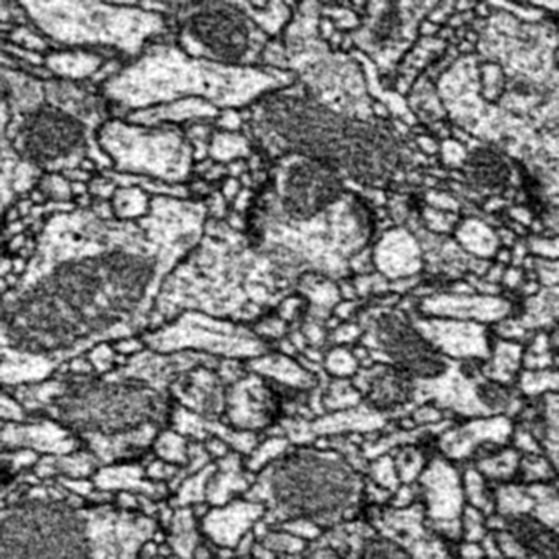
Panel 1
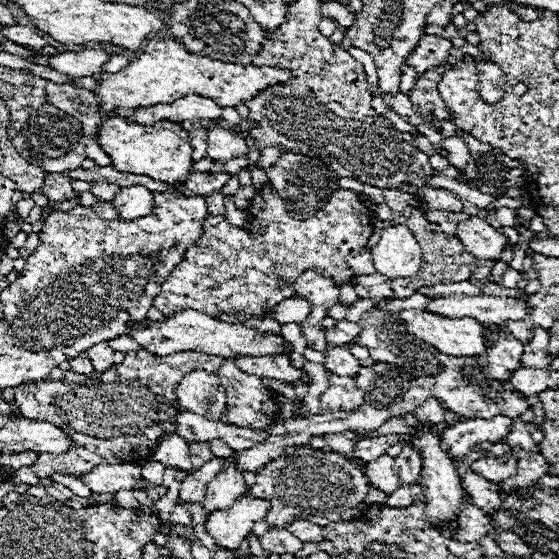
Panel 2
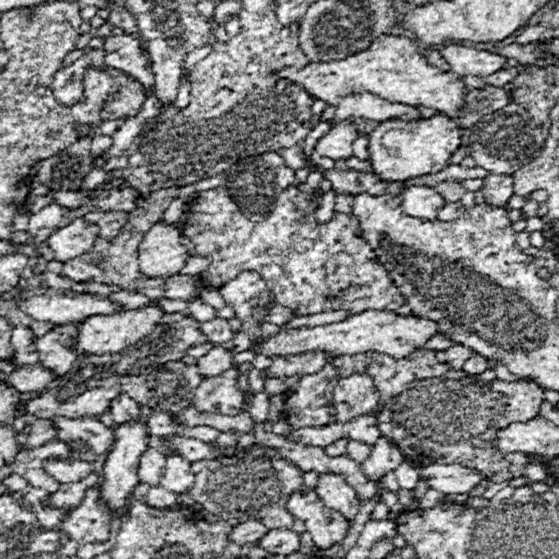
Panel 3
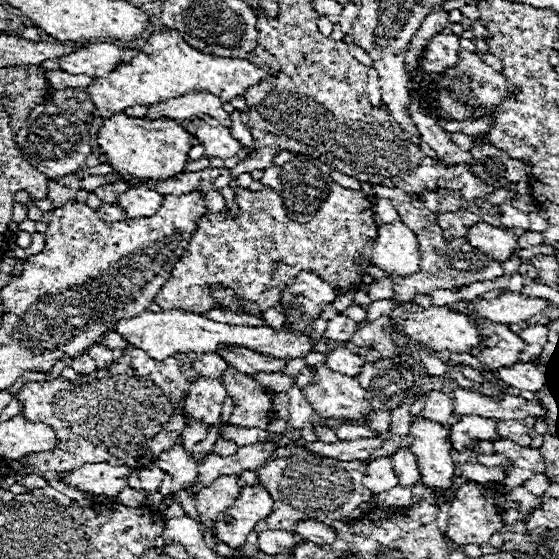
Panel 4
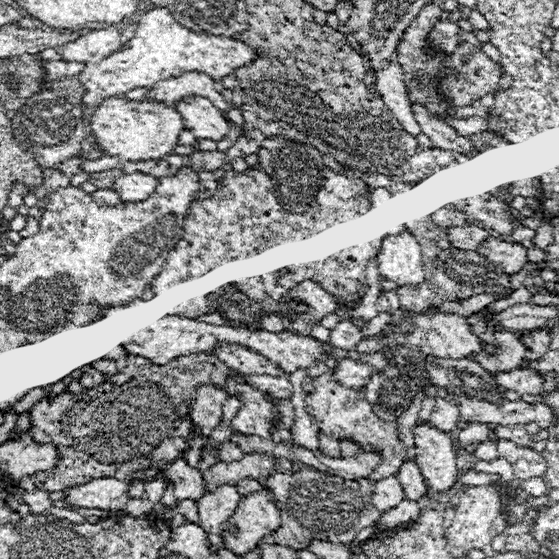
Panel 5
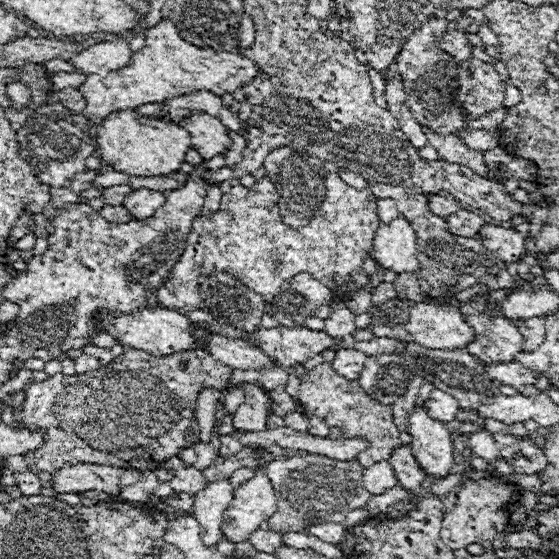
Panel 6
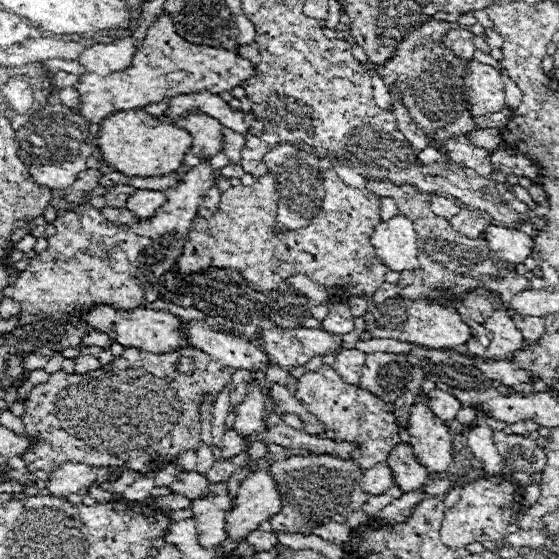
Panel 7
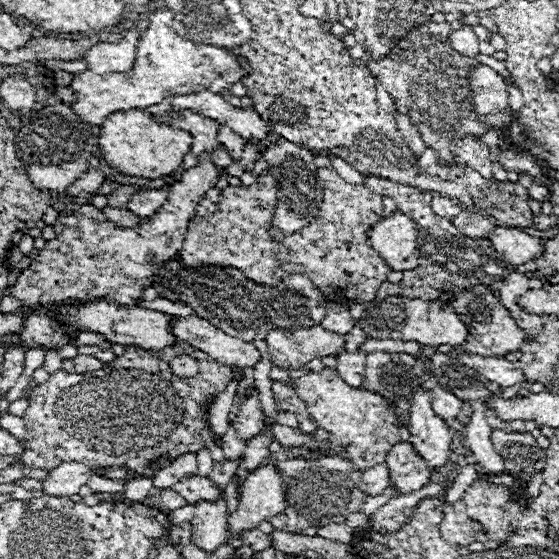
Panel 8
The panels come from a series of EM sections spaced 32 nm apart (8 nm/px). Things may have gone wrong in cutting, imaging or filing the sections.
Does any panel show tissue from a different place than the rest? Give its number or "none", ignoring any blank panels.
none

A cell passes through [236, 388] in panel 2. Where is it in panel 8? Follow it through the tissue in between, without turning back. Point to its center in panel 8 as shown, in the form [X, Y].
[251, 421]

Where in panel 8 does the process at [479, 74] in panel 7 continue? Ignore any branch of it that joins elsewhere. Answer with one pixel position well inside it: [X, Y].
[490, 96]

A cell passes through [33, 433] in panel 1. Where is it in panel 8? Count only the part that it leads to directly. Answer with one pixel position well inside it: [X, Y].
[0, 441]

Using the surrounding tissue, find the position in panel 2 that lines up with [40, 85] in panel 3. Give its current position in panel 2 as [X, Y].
[518, 85]

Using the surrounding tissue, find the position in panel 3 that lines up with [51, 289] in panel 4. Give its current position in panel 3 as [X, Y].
[507, 289]

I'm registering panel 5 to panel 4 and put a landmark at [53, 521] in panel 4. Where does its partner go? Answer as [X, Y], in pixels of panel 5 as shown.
[61, 540]

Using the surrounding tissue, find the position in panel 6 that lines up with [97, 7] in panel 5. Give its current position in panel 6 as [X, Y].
[102, 20]

